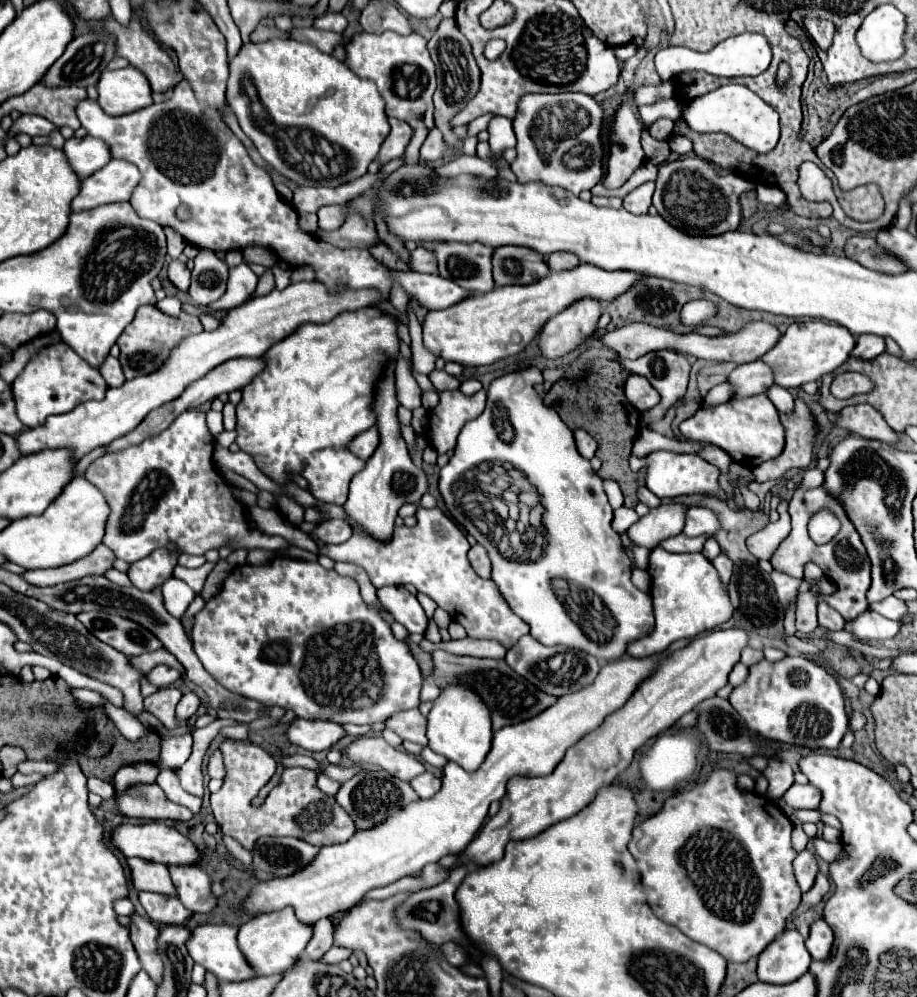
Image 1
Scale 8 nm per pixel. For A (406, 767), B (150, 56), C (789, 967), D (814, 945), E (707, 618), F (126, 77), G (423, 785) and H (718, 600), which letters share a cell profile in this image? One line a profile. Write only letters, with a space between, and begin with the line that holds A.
A
B
C
D
E H
F
G

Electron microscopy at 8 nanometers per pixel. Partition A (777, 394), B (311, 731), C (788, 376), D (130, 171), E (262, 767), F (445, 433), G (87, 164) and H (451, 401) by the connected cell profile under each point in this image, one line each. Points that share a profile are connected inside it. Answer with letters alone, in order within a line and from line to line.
A
B
C
D
E
F H
G

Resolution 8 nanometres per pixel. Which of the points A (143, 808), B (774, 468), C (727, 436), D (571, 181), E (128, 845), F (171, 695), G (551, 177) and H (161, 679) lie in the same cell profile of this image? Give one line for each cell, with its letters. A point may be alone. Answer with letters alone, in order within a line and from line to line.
A
B
C
D G
E
F
H

